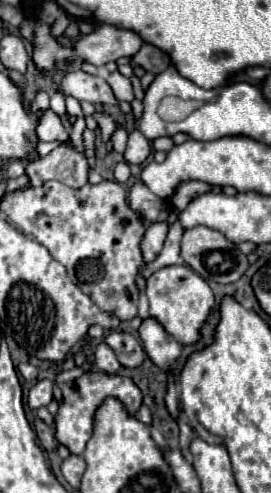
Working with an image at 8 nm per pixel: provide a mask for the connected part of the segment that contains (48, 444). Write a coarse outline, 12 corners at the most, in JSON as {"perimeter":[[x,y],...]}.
{"perimeter":[[35,419],[35,431],[41,447],[55,449],[55,435],[51,427]]}

